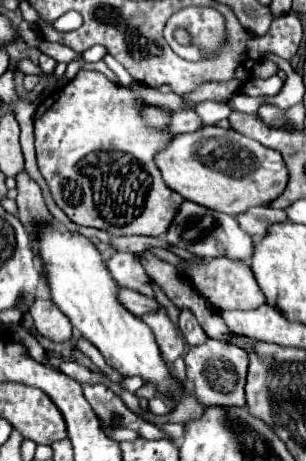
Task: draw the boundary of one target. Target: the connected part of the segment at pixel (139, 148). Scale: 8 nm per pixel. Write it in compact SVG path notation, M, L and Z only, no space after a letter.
M78 71L76 79L64 89L46 97L34 119L34 145L38 169L52 193L54 203L70 217L72 223L82 227L96 227L110 235L166 235L182 197L164 185L162 175L154 163L154 155L162 151L178 133L198 131L204 123L194 111L174 111L174 123L168 131L148 129L140 117L142 101L128 89L108 81L98 71Z

